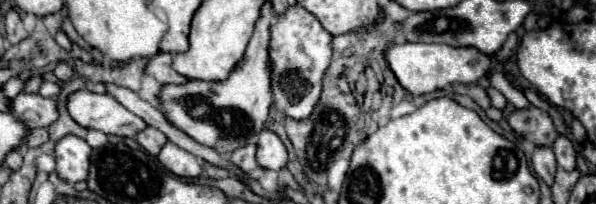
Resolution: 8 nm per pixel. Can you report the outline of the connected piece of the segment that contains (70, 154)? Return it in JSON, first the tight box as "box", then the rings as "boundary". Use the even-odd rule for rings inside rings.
{"box":[56,136,92,184],"boundary":[[[64,136],[56,144],[56,174],[74,184],[80,180],[86,180],[88,176],[88,166],[90,166],[90,152],[92,148],[86,144],[84,138],[78,136]]]}

